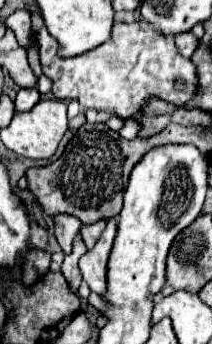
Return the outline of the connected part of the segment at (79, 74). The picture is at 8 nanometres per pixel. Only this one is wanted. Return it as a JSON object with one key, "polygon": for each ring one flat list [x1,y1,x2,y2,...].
{"polygon":[[140,22,114,24,112,38,104,46,76,58,58,56,58,42,46,28,38,32,38,44,42,70,54,80,52,94,60,100,78,100,82,108,112,110,128,120,150,96,184,104,196,88,196,70,190,60,178,54,174,40,160,36,154,28]]}

